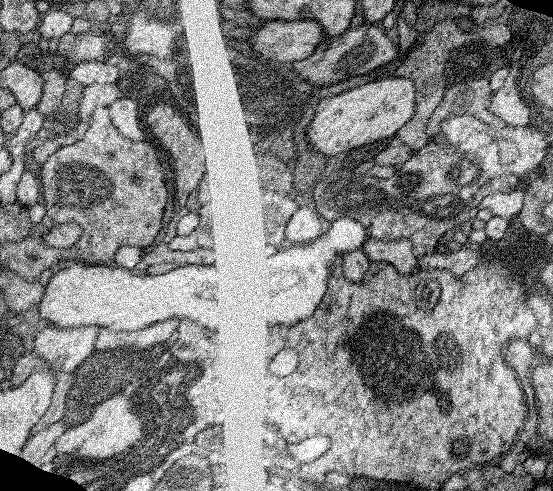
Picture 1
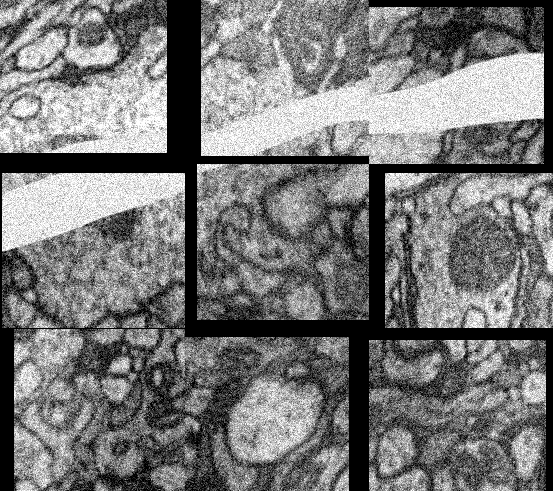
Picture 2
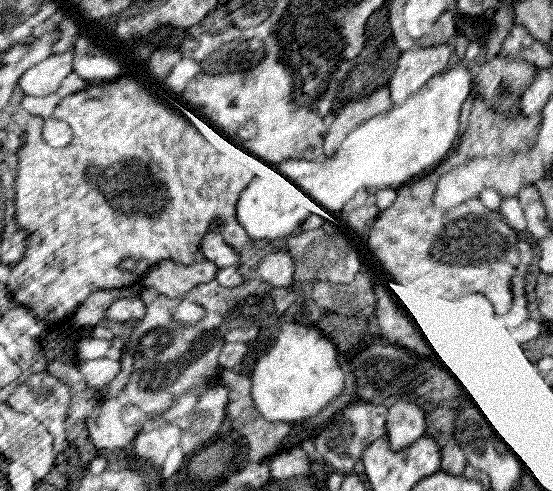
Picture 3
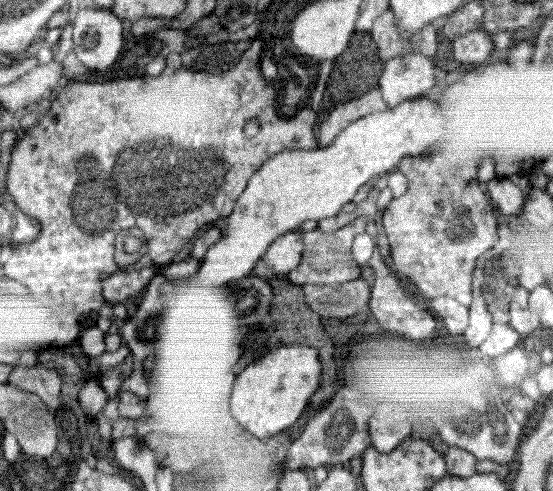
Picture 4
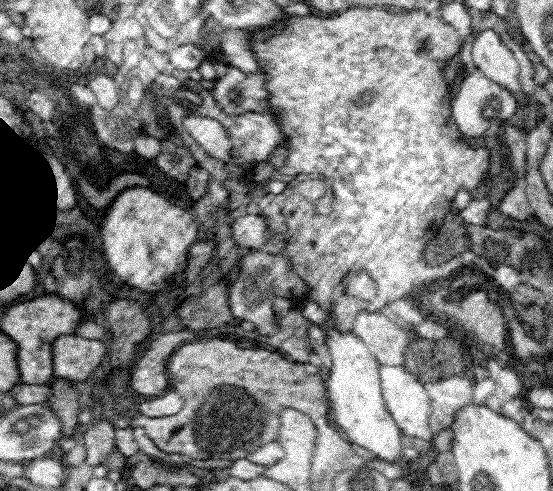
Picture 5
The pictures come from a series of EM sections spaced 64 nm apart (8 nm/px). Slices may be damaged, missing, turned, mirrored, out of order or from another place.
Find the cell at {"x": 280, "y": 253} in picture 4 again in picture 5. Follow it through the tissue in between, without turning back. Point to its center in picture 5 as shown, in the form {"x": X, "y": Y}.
{"x": 250, "y": 231}

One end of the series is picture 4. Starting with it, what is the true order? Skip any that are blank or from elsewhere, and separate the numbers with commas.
4, 1, 3, 2, 5

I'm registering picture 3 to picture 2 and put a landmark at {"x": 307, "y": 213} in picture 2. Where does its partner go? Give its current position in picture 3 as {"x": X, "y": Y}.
{"x": 287, "y": 207}

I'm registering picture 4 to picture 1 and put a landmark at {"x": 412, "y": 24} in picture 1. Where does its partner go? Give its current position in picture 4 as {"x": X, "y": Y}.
{"x": 290, "y": 487}

